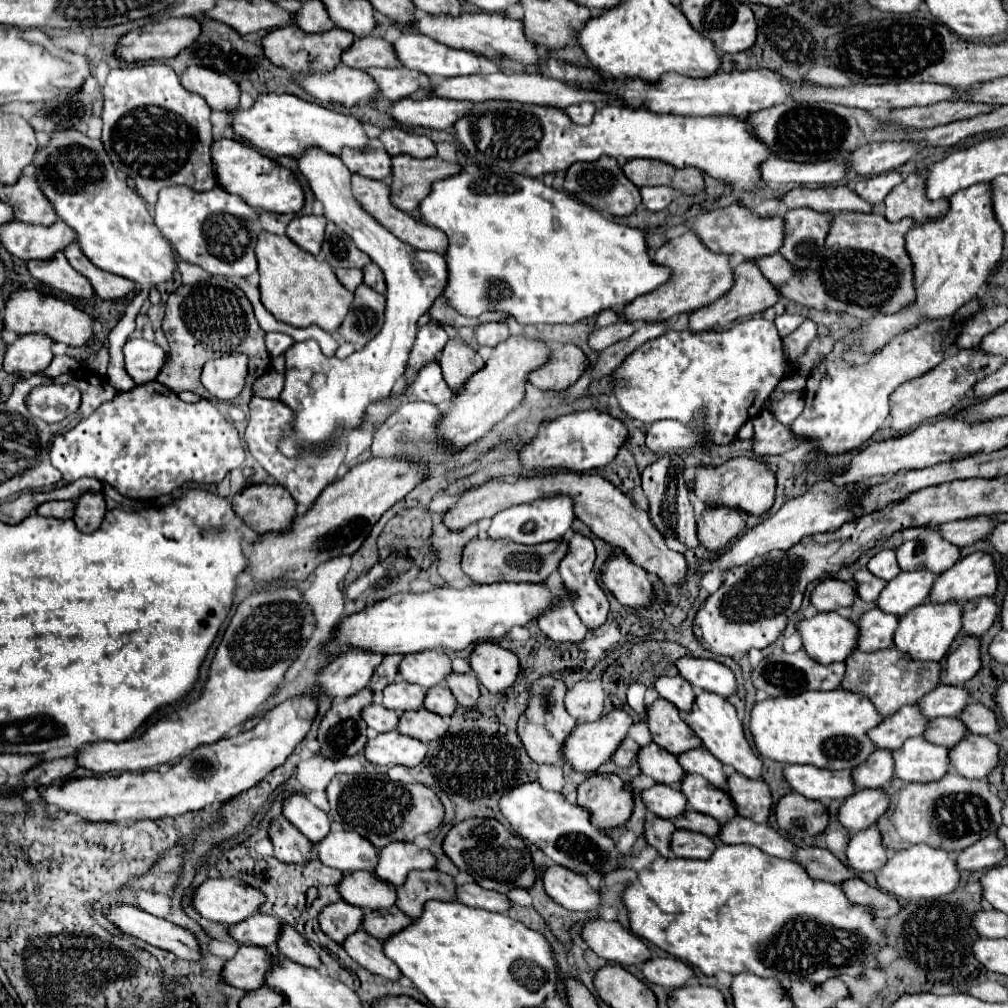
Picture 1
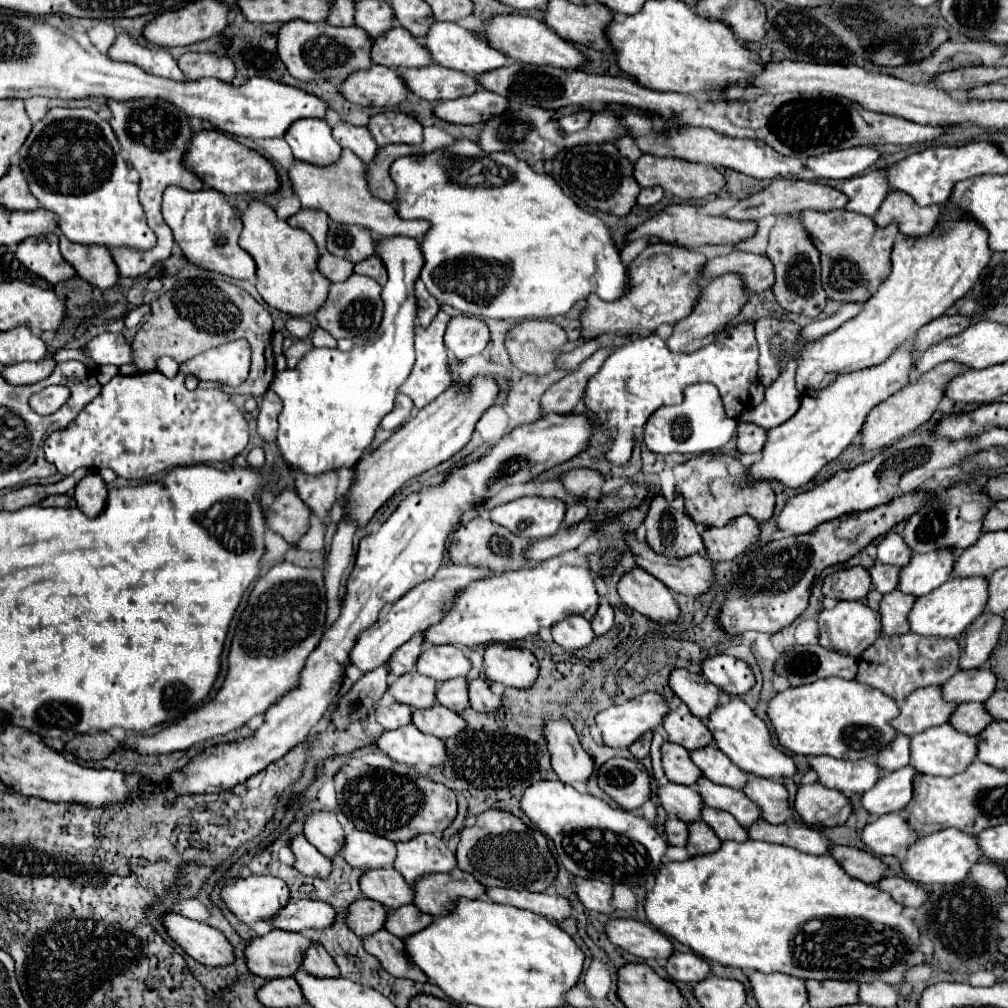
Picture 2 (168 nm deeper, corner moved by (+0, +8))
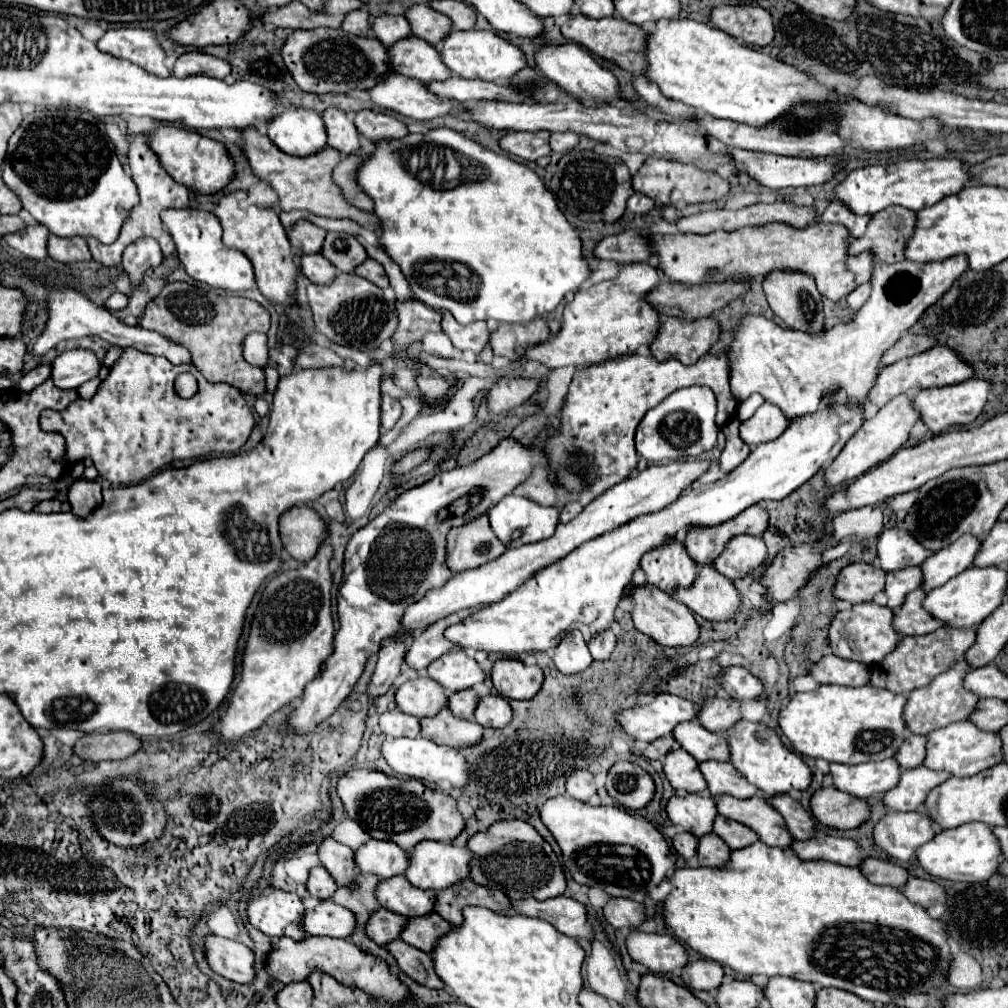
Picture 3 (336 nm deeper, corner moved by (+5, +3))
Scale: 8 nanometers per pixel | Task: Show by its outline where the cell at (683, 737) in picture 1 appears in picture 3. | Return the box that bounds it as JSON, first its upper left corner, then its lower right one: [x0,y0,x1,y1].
[674,722,730,762]

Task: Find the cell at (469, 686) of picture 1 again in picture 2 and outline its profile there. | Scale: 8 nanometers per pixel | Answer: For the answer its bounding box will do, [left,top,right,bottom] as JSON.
[469,679,501,711]

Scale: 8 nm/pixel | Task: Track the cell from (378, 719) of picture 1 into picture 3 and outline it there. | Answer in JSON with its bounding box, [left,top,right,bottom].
[380,708,420,738]

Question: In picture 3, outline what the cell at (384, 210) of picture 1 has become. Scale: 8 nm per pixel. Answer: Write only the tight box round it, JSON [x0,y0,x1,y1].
[240,126,380,232]

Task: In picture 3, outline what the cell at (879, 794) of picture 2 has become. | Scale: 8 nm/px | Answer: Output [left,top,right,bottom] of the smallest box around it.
[884,766,952,810]

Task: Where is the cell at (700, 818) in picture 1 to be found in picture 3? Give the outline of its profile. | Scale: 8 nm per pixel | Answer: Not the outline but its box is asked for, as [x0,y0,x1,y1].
[714,816,758,850]

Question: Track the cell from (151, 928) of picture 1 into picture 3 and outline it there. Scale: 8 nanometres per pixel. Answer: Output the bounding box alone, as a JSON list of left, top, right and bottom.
[204,936,256,984]

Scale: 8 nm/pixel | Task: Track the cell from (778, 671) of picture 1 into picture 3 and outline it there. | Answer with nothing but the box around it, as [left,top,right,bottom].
[810,656,870,686]

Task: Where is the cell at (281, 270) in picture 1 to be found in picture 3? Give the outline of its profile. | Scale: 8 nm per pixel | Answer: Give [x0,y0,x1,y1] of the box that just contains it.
[212,190,298,306]

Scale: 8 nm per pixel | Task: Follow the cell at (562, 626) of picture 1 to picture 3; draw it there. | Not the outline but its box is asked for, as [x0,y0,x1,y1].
[554,630,590,674]

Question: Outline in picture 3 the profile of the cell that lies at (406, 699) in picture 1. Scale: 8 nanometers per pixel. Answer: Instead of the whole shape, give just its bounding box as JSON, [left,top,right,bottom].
[396,678,448,718]

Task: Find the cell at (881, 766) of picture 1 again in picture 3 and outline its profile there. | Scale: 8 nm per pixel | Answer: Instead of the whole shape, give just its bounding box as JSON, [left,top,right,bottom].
[896,734,926,768]

